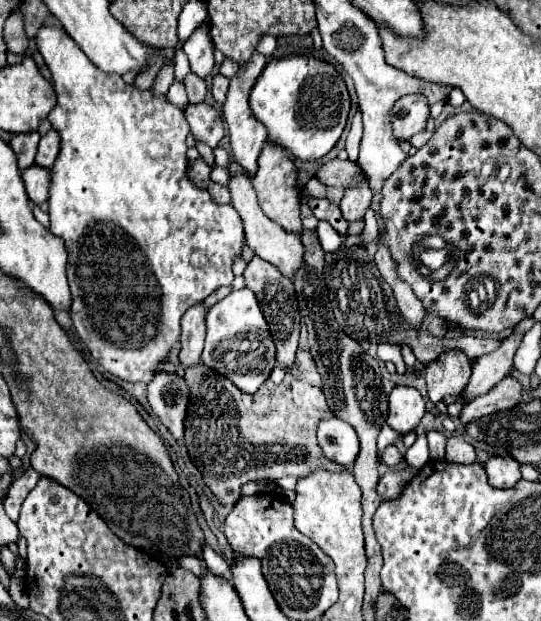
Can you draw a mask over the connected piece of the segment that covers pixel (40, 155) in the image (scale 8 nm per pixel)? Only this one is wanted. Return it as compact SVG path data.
M51 129L39 141L39 149L37 149L37 155L35 155L35 165L49 169L53 165L55 157L57 157L57 153L59 153L59 135L57 135L55 129Z

